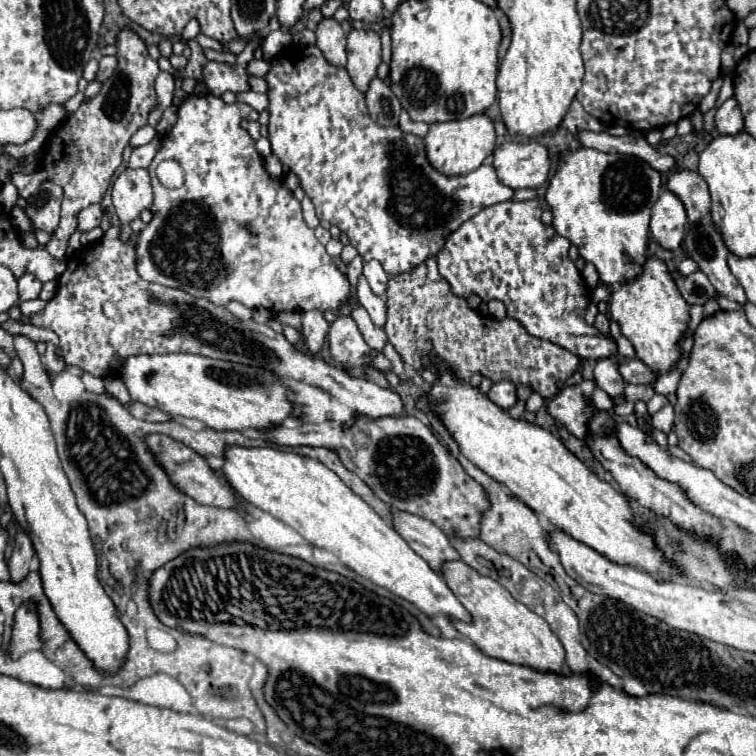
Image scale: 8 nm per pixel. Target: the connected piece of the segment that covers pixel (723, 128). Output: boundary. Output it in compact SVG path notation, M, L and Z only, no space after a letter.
M727 99L715 113L715 129L721 135L735 135L743 131L743 115L735 99Z

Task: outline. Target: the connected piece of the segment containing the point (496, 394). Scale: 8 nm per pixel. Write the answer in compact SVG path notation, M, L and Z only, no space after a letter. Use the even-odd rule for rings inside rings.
M511 381L495 383L487 395L493 403L497 403L503 409L511 409L517 403L517 389L515 385L511 385Z

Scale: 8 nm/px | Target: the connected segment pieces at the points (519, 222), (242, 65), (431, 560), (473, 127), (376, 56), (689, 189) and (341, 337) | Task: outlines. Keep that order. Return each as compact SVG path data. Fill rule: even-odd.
M537 199L505 201L483 209L465 221L455 233L447 235L443 249L437 253L437 263L441 277L451 285L451 293L457 297L469 297L475 293L483 301L499 299L505 303L507 315L517 319L533 337L551 341L581 359L607 359L615 355L615 339L601 335L593 325L587 325L584 308L589 298L583 291L587 289L587 283L569 259L569 247L571 243L565 237L561 237L551 225L541 223L541 207Z
M249 39L245 49L235 57L235 63L207 61L203 65L203 81L205 81L205 87L211 95L221 97L225 91L243 93L243 91L251 89L247 65L253 59L255 43L257 43L257 39Z
M393 509L393 525L397 533L409 543L409 547L421 555L437 573L441 573L443 563L461 559L453 545L447 541L447 535L431 521Z
M473 115L461 121L433 123L423 137L425 153L431 165L443 175L467 175L475 171L495 149L495 127L487 115Z
M353 29L347 35L347 73L353 85L365 93L369 81L377 75L381 63L381 39L375 31Z
M689 169L673 171L667 177L667 189L683 201L691 225L695 225L695 221L703 221L703 217L709 213L711 197L705 179L699 173Z
M337 317L329 329L329 349L335 361L351 365L353 377L363 377L363 365L369 361L369 345L351 317Z

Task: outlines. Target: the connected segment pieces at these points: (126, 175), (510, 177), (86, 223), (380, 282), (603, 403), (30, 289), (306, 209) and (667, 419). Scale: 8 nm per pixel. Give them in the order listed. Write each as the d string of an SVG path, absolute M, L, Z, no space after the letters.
M125 169L113 183L113 207L117 211L117 217L121 221L121 239L125 243L129 242L130 236L133 234L130 223L133 219L137 219L141 215L143 209L149 209L153 203L153 191L151 191L151 181L149 181L149 173L147 169Z
M539 141L503 143L493 153L493 165L499 181L511 189L539 187L547 181L551 159L545 145Z
M89 205L79 213L79 229L81 231L91 231L93 227L97 227L101 223L103 217L103 209L101 205Z
M367 261L363 265L363 275L367 277L371 289L375 295L383 297L385 291L387 291L387 283L389 283L389 275L383 271L381 263L379 261Z
M595 389L595 393L593 393L593 403L595 403L595 407L597 407L599 411L611 411L611 409L613 409L613 399L611 399L605 391L601 391L601 389Z
M25 273L17 283L19 283L19 303L39 297L39 293L41 293L41 281L35 275Z
M305 197L305 199L301 201L301 205L303 205L303 219L305 219L305 223L307 223L311 229L315 229L315 227L319 225L319 219L317 219L317 215L315 215L315 207L313 207L311 199Z
M667 403L663 409L659 409L655 415L653 415L653 419L651 419L651 425L655 427L655 429L661 429L663 433L669 433L671 431L671 427L673 427L673 407Z

